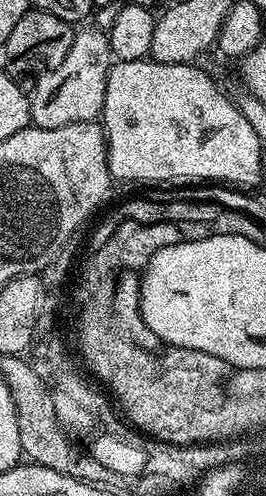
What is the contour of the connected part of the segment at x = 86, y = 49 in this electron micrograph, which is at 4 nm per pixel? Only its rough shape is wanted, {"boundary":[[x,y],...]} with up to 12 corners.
{"boundary":[[76,31],[30,89],[37,128],[94,121],[113,57],[106,31]]}

